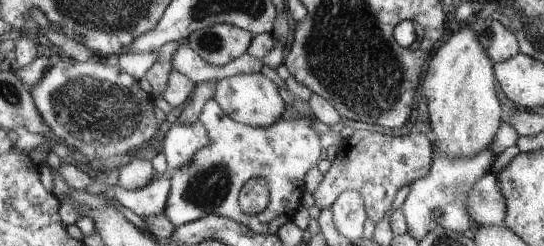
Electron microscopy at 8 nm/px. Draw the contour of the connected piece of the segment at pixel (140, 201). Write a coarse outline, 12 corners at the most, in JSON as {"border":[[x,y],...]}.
{"border":[[169,172],[137,190],[112,186],[114,199],[141,218],[169,202]]}

